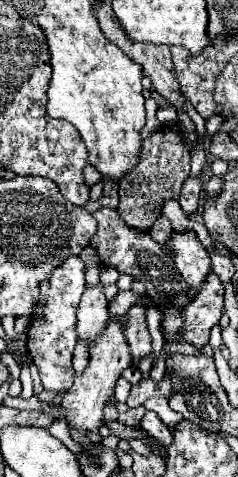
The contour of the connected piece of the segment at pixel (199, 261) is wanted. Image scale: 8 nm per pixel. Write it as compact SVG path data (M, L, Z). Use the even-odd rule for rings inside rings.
M172 234L168 248L174 252L176 268L180 270L186 284L192 288L202 286L208 274L212 272L212 264L206 248L200 244L200 240L196 240L196 234Z

